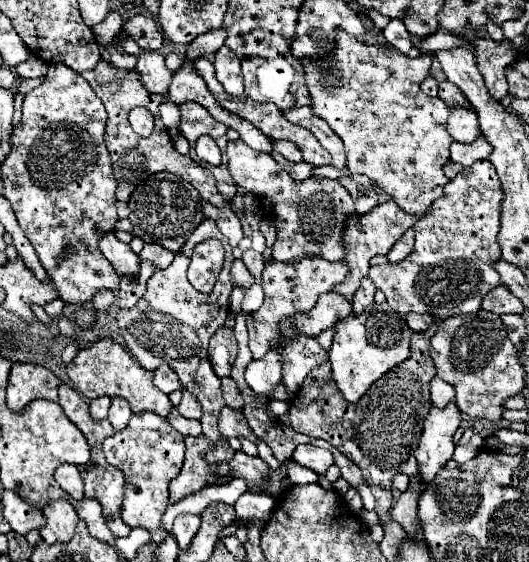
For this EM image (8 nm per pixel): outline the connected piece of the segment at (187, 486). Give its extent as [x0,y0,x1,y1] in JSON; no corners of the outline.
[169,436,235,502]

